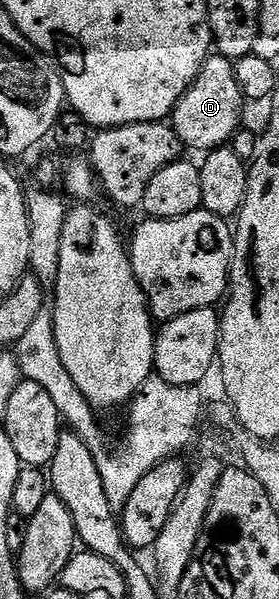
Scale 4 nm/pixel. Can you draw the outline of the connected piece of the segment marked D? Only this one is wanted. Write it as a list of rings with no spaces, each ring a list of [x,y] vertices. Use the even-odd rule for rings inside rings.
[[[212,54],[173,110],[174,133],[178,135],[182,145],[187,149],[195,148],[199,154],[225,148],[243,127],[242,104],[244,105],[244,97],[240,90],[240,82],[236,82],[234,61],[227,56]]]

